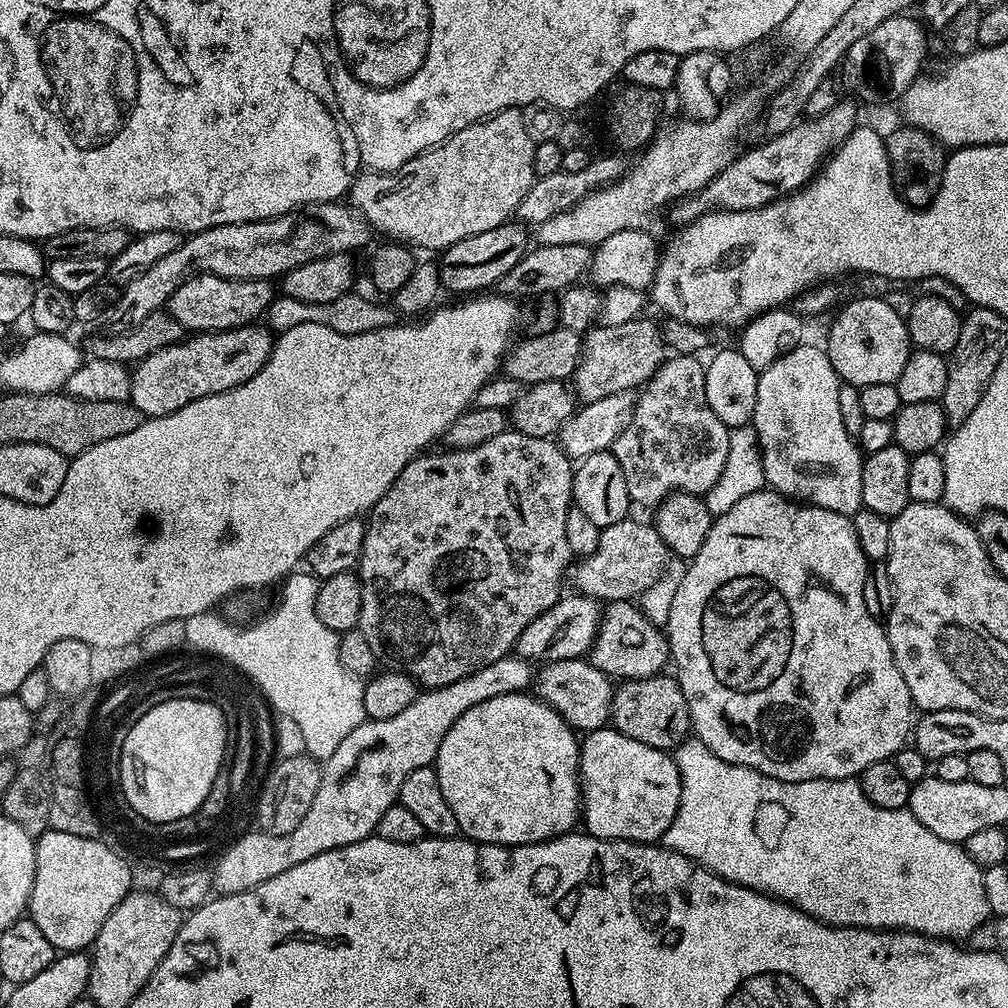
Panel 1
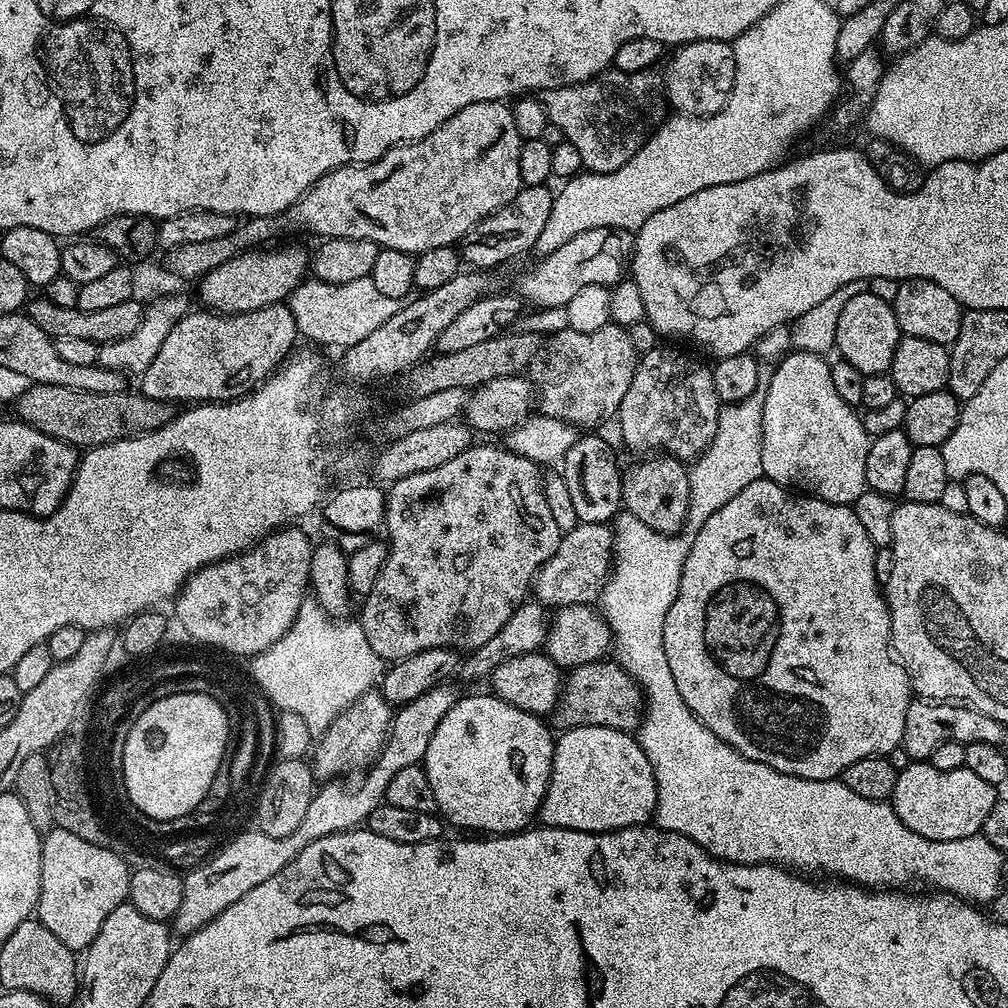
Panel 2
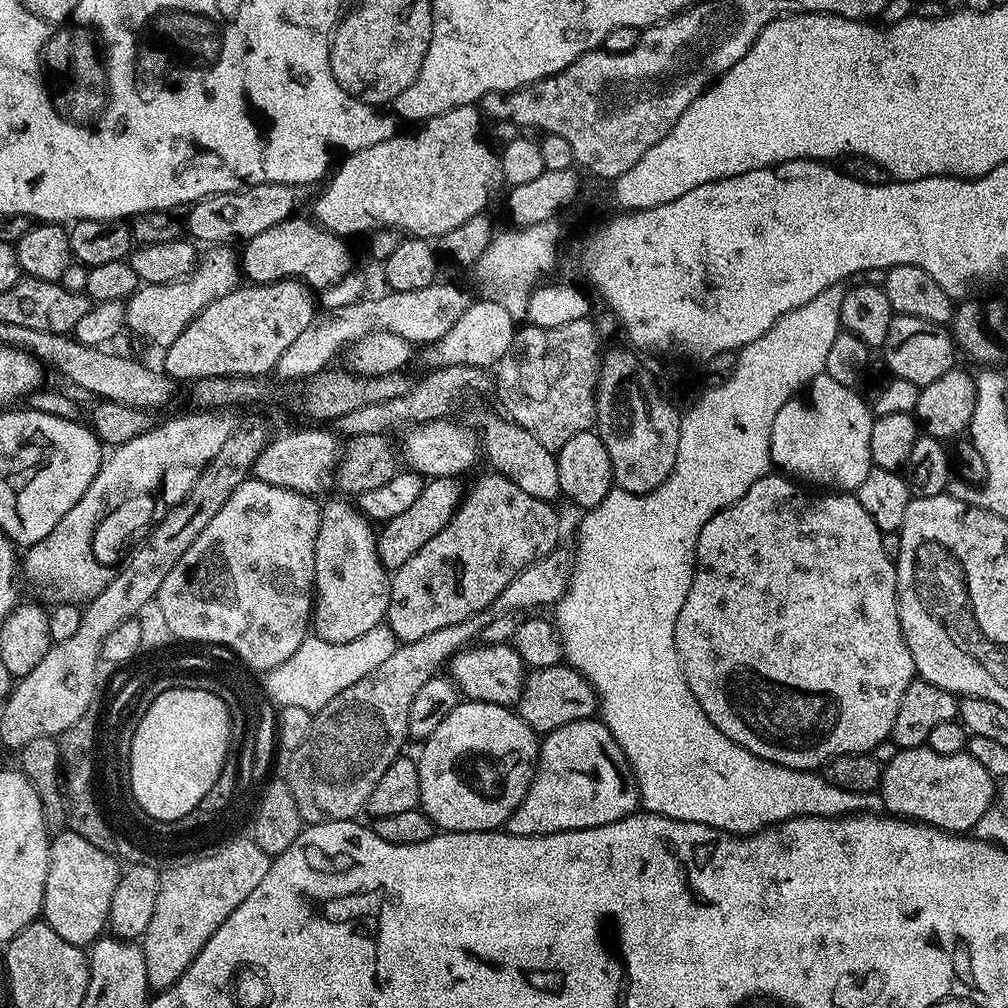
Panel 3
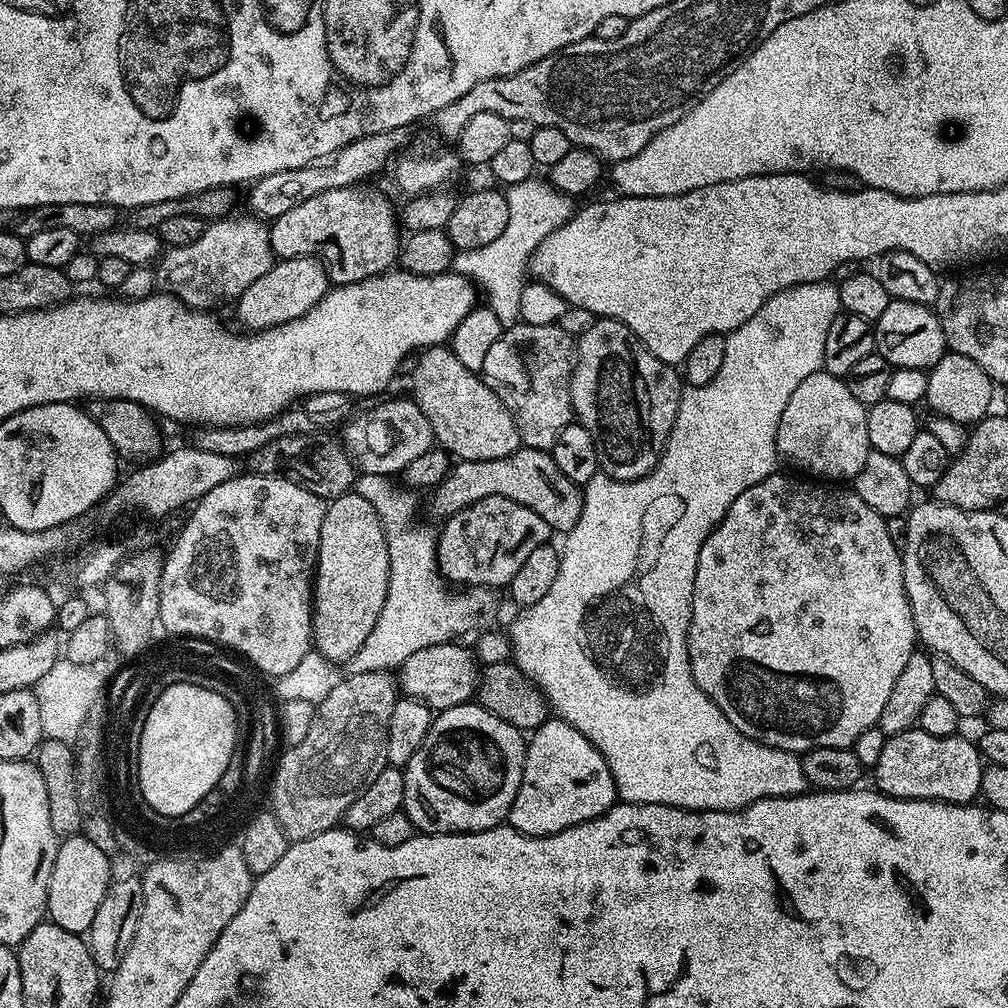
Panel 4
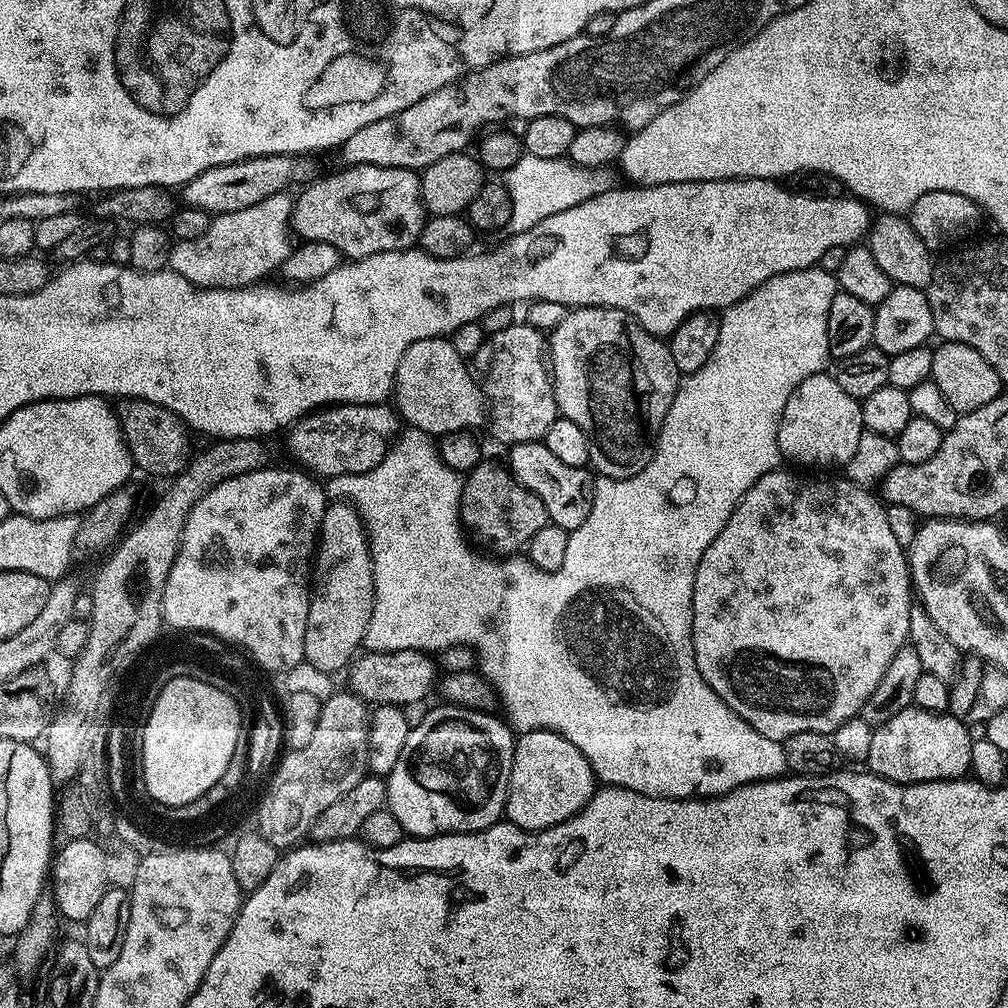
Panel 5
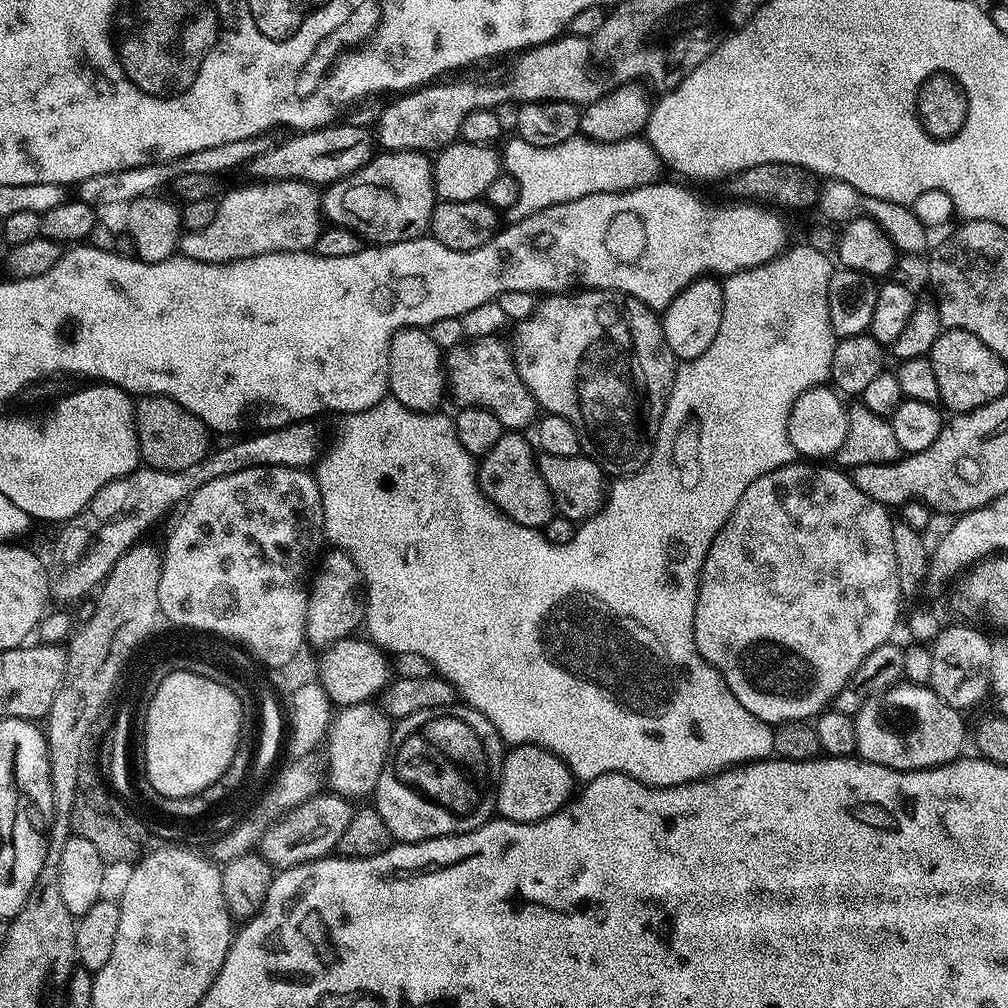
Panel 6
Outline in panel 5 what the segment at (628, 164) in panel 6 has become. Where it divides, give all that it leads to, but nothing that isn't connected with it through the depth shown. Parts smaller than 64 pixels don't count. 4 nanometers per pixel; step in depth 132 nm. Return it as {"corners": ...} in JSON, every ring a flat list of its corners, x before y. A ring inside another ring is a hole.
{"corners":[[523,153,518,162,502,174,502,183,510,194,511,216,502,232,505,237,524,233,531,226,542,222,543,218,551,214,561,213,562,210,570,209,580,202,588,201,598,194,608,193,612,188,617,187,613,169,609,167,588,168,580,167,571,160,560,157,537,158,534,155]]}

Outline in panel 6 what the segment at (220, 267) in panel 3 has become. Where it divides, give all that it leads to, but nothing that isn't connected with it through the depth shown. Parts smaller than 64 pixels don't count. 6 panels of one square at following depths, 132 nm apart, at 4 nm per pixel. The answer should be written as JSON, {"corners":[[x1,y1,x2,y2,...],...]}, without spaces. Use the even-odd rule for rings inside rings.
{"corners":[[307,180,252,182,249,188,236,188,233,192,226,192,219,197,214,222,210,222,206,230,184,232,181,235,178,248,183,255,207,264,228,264,232,260,245,260,271,252,303,252,315,249,316,240,322,231,322,196]]}

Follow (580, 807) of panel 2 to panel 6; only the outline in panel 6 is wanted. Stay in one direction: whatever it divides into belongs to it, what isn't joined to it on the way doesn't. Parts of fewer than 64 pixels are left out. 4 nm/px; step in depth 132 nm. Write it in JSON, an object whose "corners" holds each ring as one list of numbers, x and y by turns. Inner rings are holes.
{"corners":[[517,744,509,747,504,754,502,774,496,791,496,812,503,819,519,824,538,822,573,799,572,784,572,772,550,750,533,744]]}

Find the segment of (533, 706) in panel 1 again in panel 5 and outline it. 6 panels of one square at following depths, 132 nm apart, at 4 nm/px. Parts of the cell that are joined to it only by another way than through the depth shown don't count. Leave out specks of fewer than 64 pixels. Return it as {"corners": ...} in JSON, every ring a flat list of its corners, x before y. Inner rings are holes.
{"corners":[[440,706,444,708,432,708,420,721,413,723,406,734,406,742,402,746,402,754,398,754,398,762,394,762,394,770,386,778,386,807,389,812,398,818,405,833,412,838,426,836,447,836,449,832,481,832,491,824,501,823,504,816,504,803,508,793,510,782,510,766,512,765,512,746,514,732,503,719,495,720,495,715,487,712,475,712,469,708,457,708,455,706]]}

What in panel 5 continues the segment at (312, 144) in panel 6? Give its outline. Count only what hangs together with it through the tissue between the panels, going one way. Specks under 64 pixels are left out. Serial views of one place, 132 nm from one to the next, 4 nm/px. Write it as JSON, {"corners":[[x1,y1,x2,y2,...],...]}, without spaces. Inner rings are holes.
{"corners":[[307,155,294,156,255,156,249,160,230,162,222,166,214,166,202,170,189,184,183,185,182,200,189,208,201,208,212,216,230,214,234,210,246,210,246,206,254,206,262,202,262,198,270,198,274,194,291,189,291,184,299,176,313,175,312,164]]}

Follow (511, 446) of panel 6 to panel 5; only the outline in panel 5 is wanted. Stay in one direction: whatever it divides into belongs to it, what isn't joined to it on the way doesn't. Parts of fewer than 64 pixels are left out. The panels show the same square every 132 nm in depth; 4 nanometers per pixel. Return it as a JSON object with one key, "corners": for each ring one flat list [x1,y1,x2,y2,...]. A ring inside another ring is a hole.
{"corners":[[488,458,481,459,480,464,474,466,471,472,463,477,464,489,460,495,460,519,465,529,476,528,477,534,486,543,501,548,501,553,510,554,515,550,523,549,528,540,534,538,534,534,538,534,538,530,542,530,542,526,546,526,550,521,546,514,546,506,542,506,542,498,538,498,538,494,526,490,526,486,519,484,511,471,503,463,501,464,495,464]]}

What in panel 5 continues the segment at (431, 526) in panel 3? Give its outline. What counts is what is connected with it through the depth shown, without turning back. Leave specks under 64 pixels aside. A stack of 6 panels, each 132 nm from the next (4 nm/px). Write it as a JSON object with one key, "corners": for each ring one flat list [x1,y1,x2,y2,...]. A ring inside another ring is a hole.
{"corners":[[538,440,511,445,509,452,512,453,509,454,507,463,510,465,512,475,519,484,526,486,526,490,542,498,542,506,546,506,549,521,562,526,570,534,578,530,578,526,586,522,590,506,594,506,596,476,587,467,569,466,567,462,560,461,552,451,546,450,543,442]]}

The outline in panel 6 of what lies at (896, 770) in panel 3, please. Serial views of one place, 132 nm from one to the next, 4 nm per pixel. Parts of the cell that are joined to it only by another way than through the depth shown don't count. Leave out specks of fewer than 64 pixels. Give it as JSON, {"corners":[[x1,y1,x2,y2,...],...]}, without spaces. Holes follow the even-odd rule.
{"corners":[[907,682,893,684,891,688,869,695,857,710,854,717,856,752,859,759,903,772,921,772,924,768,949,764,952,760,961,759,963,753,960,751,964,748,964,720,960,716,963,716,961,709,951,708,949,704,942,702,942,698,938,698,932,688]]}

